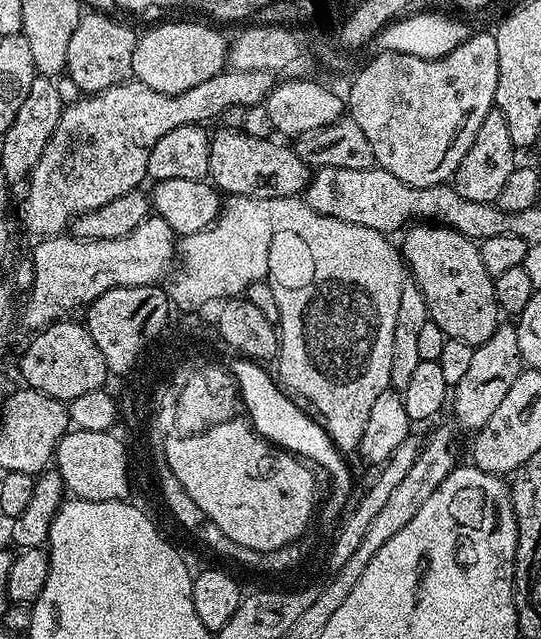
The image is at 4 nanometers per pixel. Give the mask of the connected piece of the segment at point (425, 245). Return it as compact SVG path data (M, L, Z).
M434 223L412 224L402 237L401 256L409 266L410 276L425 295L430 324L441 327L447 337L461 339L470 345L485 343L501 323L501 310L495 298L495 282L485 271L485 263L481 263L478 244L456 229Z

